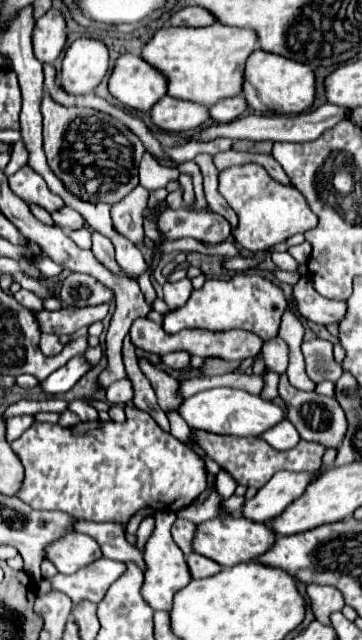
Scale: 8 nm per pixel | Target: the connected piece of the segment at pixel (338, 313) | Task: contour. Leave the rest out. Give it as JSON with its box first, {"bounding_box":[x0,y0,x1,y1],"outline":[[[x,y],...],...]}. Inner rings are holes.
{"bounding_box":[293,276,346,325],"outline":[[[301,276],[293,286],[293,296],[298,302],[298,312],[304,319],[328,325],[328,323],[340,323],[340,319],[346,313],[344,301],[332,301],[322,295],[318,295],[312,287],[309,278]]]}

